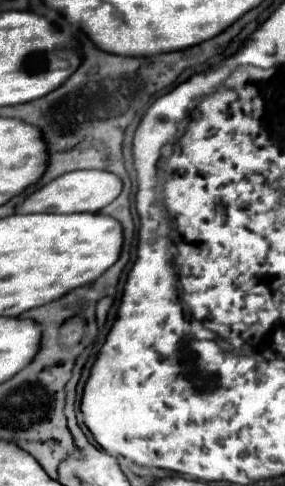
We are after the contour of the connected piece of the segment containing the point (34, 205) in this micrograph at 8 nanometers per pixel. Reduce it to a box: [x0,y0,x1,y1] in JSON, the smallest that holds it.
[17,170,123,214]

